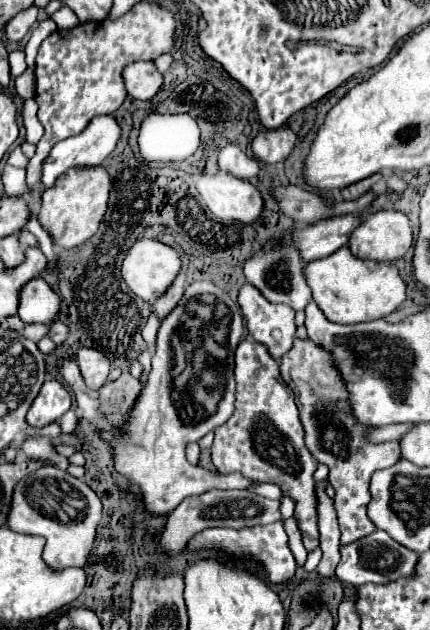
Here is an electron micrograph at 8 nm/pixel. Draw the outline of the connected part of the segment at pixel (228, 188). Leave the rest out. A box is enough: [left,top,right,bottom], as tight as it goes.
[196,174,264,224]

